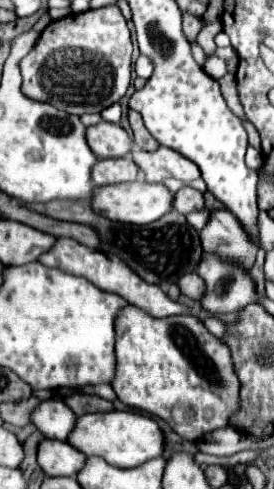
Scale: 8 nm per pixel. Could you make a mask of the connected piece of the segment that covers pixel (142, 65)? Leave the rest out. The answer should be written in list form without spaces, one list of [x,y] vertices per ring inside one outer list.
[[[139,56],[137,62],[135,62],[135,72],[137,72],[139,78],[147,80],[151,76],[151,72],[153,72],[153,66],[151,66],[151,62],[145,56]]]

